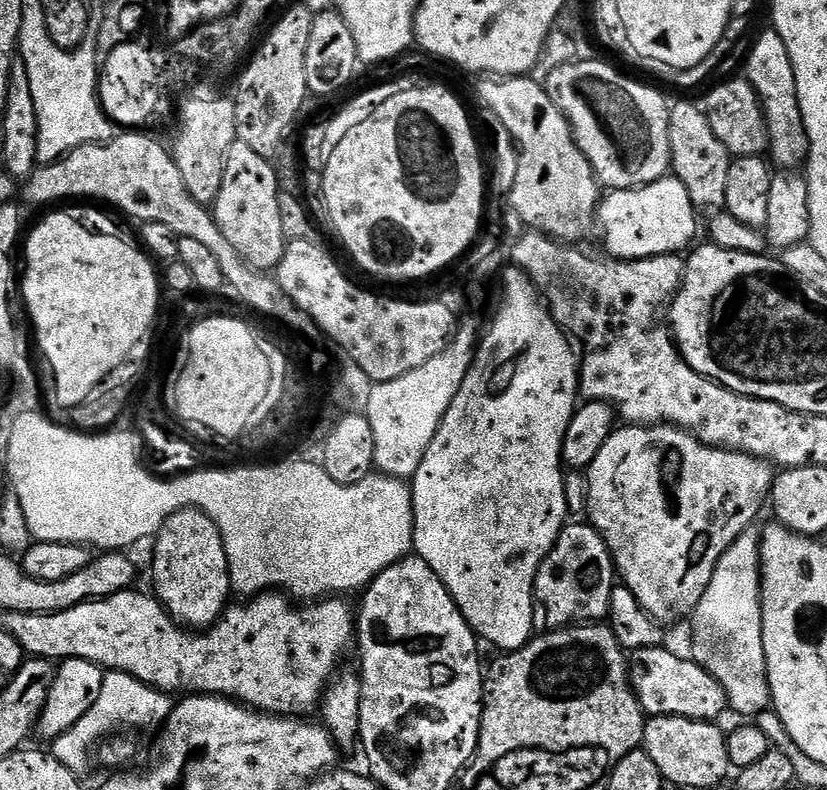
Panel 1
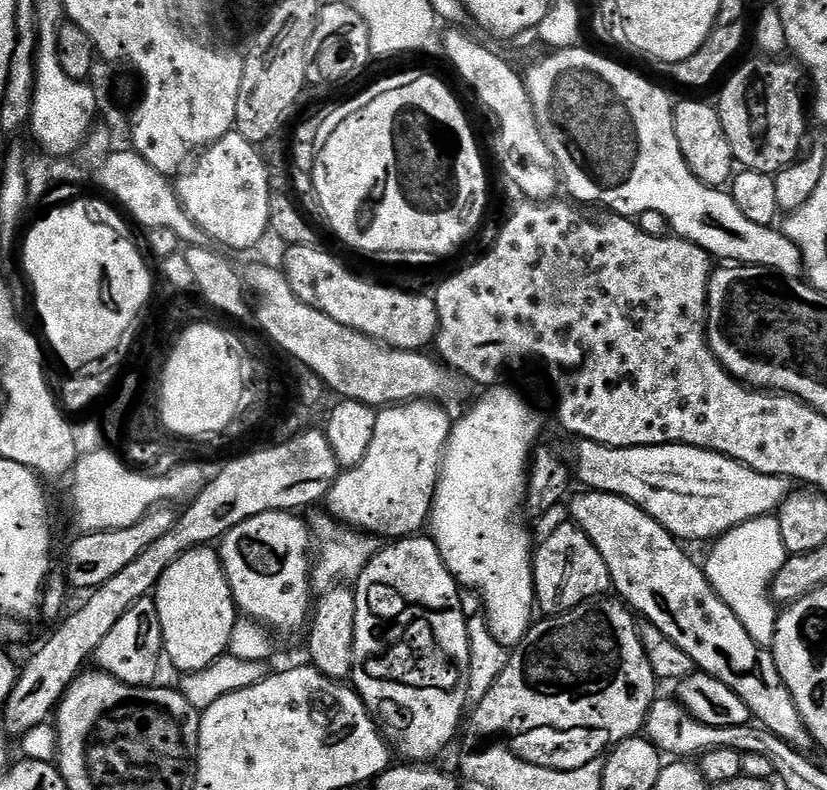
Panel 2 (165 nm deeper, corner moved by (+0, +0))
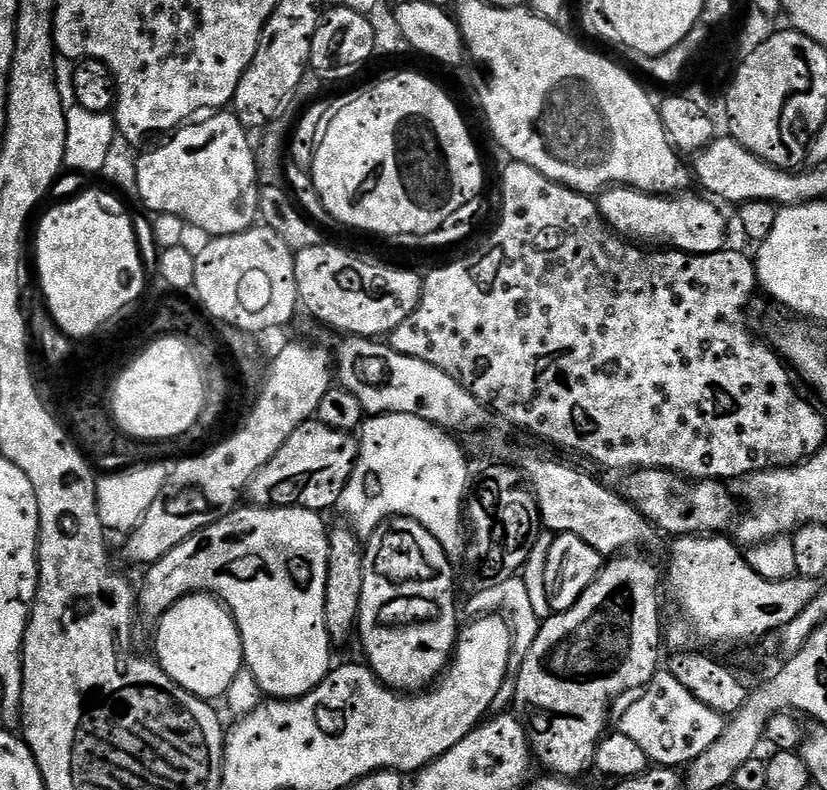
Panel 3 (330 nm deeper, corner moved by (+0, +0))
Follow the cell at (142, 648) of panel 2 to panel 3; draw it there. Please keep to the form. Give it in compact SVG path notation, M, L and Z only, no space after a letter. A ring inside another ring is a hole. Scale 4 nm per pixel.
M237 507L228 515L223 516L222 519L215 520L210 526L203 528L201 532L196 532L190 538L186 538L186 542L174 546L174 550L170 550L170 554L166 554L162 558L158 558L158 562L147 565L145 572L148 573L144 576L144 585L139 585L138 588L138 608L143 615L145 612L152 619L152 622L156 622L182 598L192 595L193 592L206 592L219 598L236 620L236 628L240 632L240 641L244 647L244 662L247 671L254 674L261 693L274 700L297 700L298 697L310 694L310 690L318 687L334 667L334 661L332 661L334 645L326 630L326 574L328 573L328 534L330 528L329 525L324 525L325 517L321 513L311 512L305 508L244 507Z

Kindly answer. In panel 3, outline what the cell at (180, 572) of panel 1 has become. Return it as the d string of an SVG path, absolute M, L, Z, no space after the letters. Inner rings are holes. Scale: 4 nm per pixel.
M193 592L192 595L182 598L169 612L165 612L155 628L155 659L158 661L160 669L175 684L182 686L182 690L194 694L200 700L216 702L219 696L220 699L227 697L230 682L234 682L236 675L245 667L244 647L240 641L240 632L236 628L236 620L217 597L206 592Z

